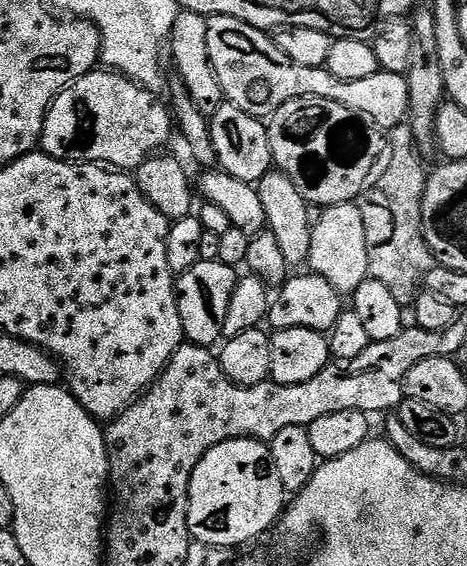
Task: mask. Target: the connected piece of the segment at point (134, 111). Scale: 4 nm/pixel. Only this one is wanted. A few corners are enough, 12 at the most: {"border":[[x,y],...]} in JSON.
{"border":[[109,69],[54,98],[41,150],[133,172],[171,112]]}

